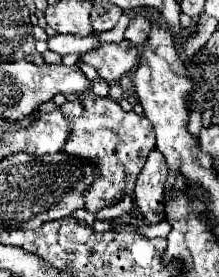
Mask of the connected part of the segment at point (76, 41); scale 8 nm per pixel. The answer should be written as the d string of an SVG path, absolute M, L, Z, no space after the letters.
M56 34L48 40L48 48L58 52L60 56L64 54L78 54L84 56L86 52L98 48L100 38L98 34L90 34L90 36L70 36L70 34Z

